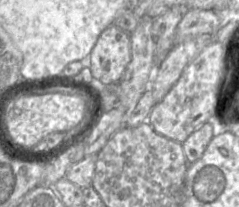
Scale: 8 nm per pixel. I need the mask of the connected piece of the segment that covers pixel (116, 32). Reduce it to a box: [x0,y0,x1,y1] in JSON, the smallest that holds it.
[90,25,130,85]

